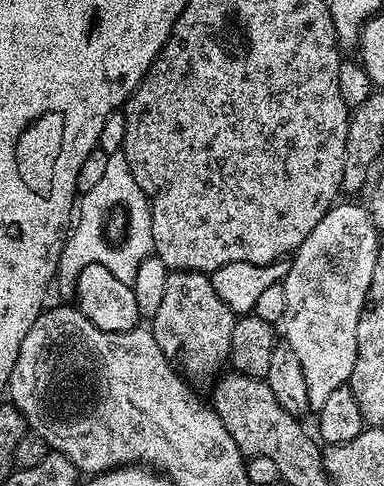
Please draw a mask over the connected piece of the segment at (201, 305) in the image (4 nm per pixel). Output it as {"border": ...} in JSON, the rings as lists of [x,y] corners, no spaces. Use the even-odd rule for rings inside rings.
{"border":[[[169,271],[166,277],[166,292],[163,293],[159,311],[151,318],[151,330],[155,341],[159,341],[159,349],[163,349],[163,353],[166,355],[166,353],[175,353],[179,347],[191,349],[191,337],[197,337],[199,333],[191,333],[191,329],[161,329],[161,327],[201,325],[199,331],[201,331],[203,357],[205,355],[207,357],[224,357],[225,360],[228,360],[231,349],[231,333],[235,330],[237,321],[238,316],[234,315],[231,309],[227,309],[227,305],[223,305],[223,301],[219,298],[219,293],[215,293],[215,285],[211,285],[209,275],[206,272]],[[197,311],[207,311],[207,313],[197,313]],[[161,315],[167,315],[167,317],[161,317]],[[171,331],[181,331],[181,333],[175,335]]]}

